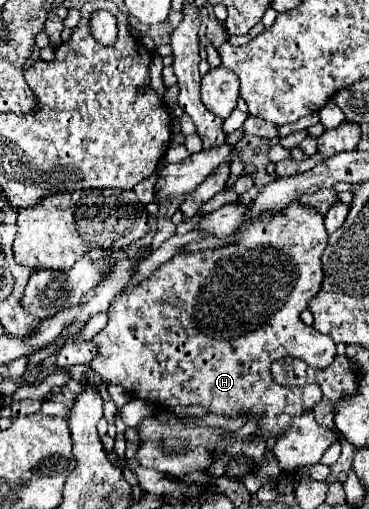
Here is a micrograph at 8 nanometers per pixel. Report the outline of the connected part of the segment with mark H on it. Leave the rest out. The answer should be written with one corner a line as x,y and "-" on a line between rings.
292,202
290,206
278,210
278,212
266,212
258,218
250,218
246,220
240,230
238,230
240,238
232,244
220,246
220,248
212,248
212,250
204,250
204,252
180,252
176,254
172,260
164,262
158,270
154,270
154,274
150,278
146,278
144,282
132,286
130,290
124,290
122,294
114,296
110,308
108,308
108,324
90,340
96,348
98,354
96,358
90,362
90,368
108,384
120,384
122,388
126,388
126,392
134,398
142,398
152,402
154,406
164,406
164,408
174,408
174,406
192,406
192,404
200,404
206,406
210,412
218,414
218,416
230,416
230,418
238,418
242,414
246,414
248,420
258,418
260,426
256,430
256,434
252,438
262,438
264,442
268,438
278,440
278,436
282,436
286,432
286,426
290,426
292,418
296,418
298,414
304,414
306,410
312,410
314,404
320,402
322,398
322,388
314,382
314,384
306,384
306,386
280,386
274,382
270,366
276,360
282,358
298,358
302,362
306,362
312,368
318,370
326,370
326,366
330,366
330,362
334,362
336,358
336,344
326,338
324,334
320,334
314,328
308,328
300,314
310,306
310,298
314,298
314,294
318,294
318,290
322,288
322,264
320,264
320,256
328,244
328,234
324,228
324,214
320,214
318,210
314,210
312,206
302,206
300,202

